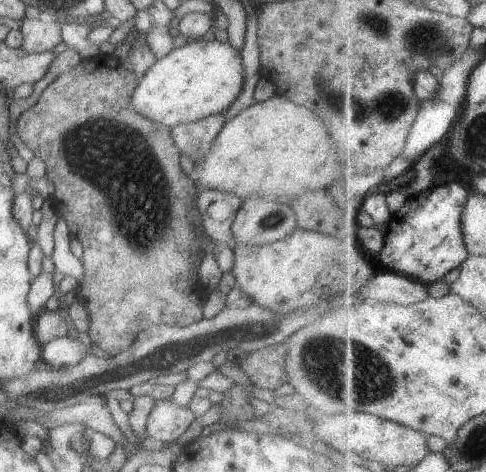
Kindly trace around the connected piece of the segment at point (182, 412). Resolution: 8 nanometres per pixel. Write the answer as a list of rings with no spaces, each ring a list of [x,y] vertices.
[[[176,396],[155,400],[146,419],[146,436],[157,442],[173,442],[185,432],[195,415],[189,406],[175,404]]]

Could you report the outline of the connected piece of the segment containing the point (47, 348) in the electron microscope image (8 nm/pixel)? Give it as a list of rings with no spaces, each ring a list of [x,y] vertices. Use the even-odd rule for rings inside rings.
[[[65,334],[42,345],[41,360],[51,369],[67,368],[79,364],[88,355],[87,352],[78,338],[73,339]]]

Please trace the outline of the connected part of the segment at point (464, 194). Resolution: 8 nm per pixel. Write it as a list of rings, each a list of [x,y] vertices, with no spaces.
[[[459,182],[430,186],[417,195],[408,196],[404,205],[390,218],[386,244],[376,260],[379,267],[413,277],[427,285],[443,280],[448,272],[470,256],[461,226],[469,196],[469,190]]]

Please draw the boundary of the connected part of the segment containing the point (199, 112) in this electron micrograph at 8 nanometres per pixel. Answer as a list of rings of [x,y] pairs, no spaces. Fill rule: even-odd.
[[[201,38],[172,48],[138,79],[131,106],[143,118],[171,128],[224,113],[243,90],[241,52],[229,42]]]

